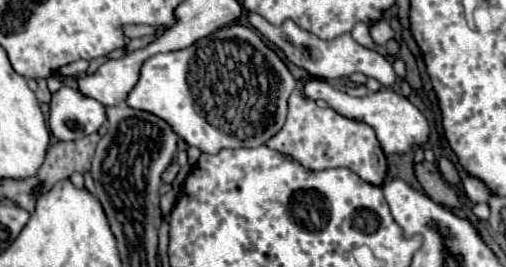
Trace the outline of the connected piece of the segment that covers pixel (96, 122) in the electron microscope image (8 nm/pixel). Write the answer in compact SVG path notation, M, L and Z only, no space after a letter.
M63 86L51 98L49 128L59 140L79 140L87 134L97 132L107 122L107 108L81 96L75 88Z

